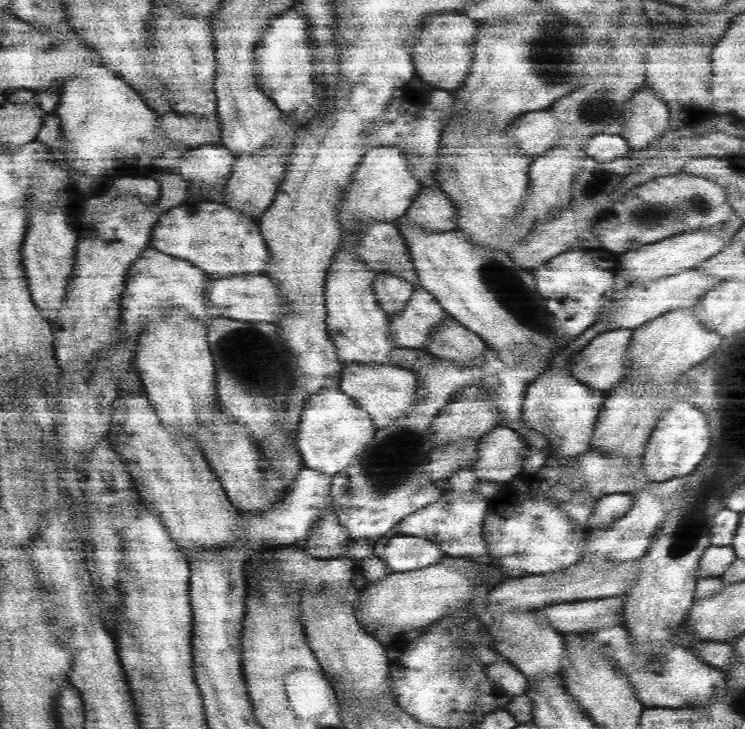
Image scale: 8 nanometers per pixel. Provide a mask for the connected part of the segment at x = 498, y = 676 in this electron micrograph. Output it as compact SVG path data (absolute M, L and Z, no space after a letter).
M508 660L486 666L485 674L494 689L499 687L506 695L518 696L527 692L527 677Z

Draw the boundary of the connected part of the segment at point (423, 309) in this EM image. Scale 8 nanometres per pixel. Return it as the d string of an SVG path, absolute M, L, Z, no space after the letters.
M416 287L399 312L389 317L389 340L397 347L417 349L424 346L429 330L447 316L435 296Z

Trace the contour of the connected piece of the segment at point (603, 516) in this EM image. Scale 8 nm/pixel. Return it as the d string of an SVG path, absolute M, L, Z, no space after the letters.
M614 493L601 497L594 504L593 513L589 521L592 529L605 529L612 522L624 516L633 503L633 495L630 493Z

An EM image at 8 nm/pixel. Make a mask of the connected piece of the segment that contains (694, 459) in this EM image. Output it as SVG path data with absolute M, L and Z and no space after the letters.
M680 400L674 401L671 407L664 411L655 424L648 442L643 449L642 467L644 476L649 482L664 482L668 478L680 478L682 474L692 474L693 470L708 454L710 446L710 429L706 416L692 403Z

